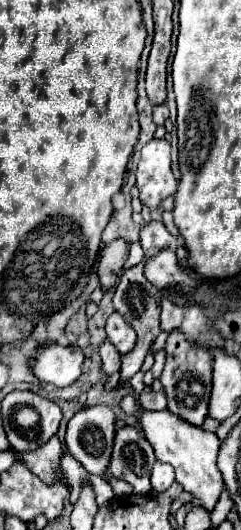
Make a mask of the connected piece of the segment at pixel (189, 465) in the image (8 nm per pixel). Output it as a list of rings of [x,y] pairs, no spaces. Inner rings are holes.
[[[127,394],[121,400],[121,410],[129,416],[135,416],[143,428],[145,438],[151,442],[155,450],[155,458],[159,462],[167,462],[175,468],[175,480],[193,494],[193,504],[201,504],[207,510],[213,510],[221,490],[223,490],[223,478],[221,472],[217,470],[217,452],[219,452],[219,438],[215,432],[207,432],[197,426],[189,426],[189,422],[177,418],[171,410],[161,410],[161,412],[151,412],[145,410],[133,394]]]

